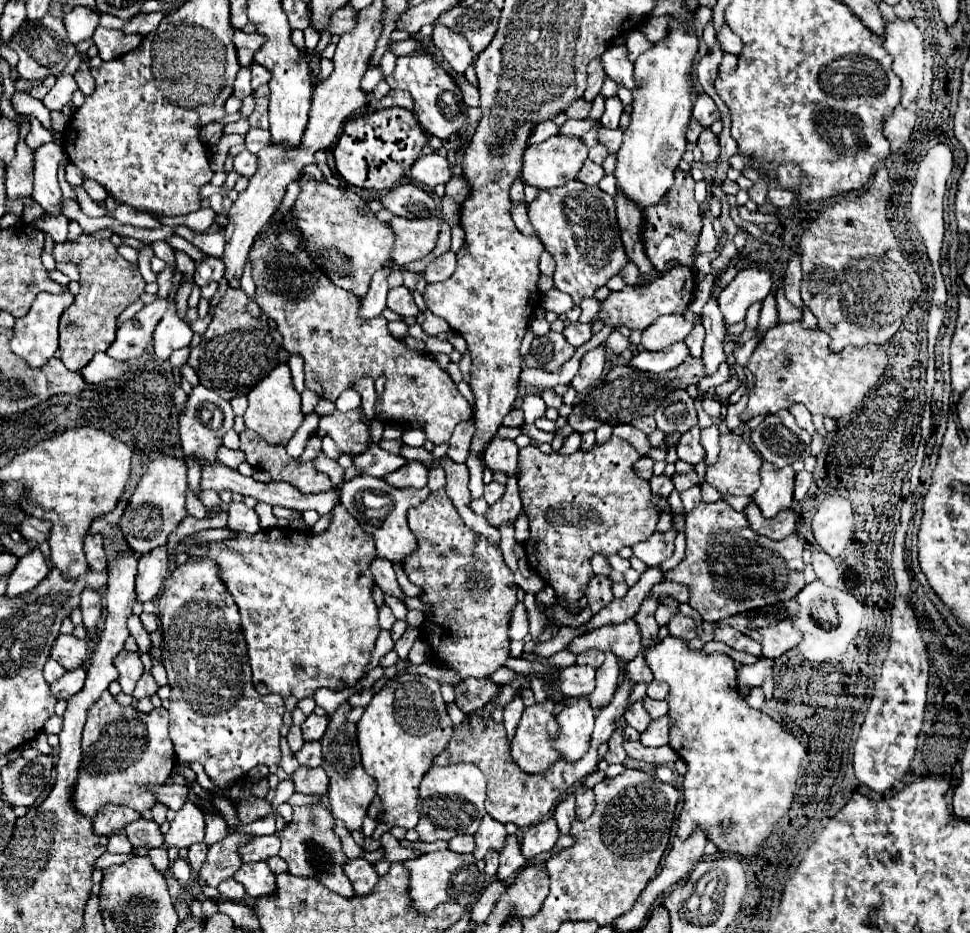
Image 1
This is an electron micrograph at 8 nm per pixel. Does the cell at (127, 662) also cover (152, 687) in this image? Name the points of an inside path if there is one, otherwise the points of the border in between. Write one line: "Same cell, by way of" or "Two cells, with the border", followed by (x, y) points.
Two cells, with the border (132, 696), (138, 679), (142, 676), (142, 673), (145, 671)

